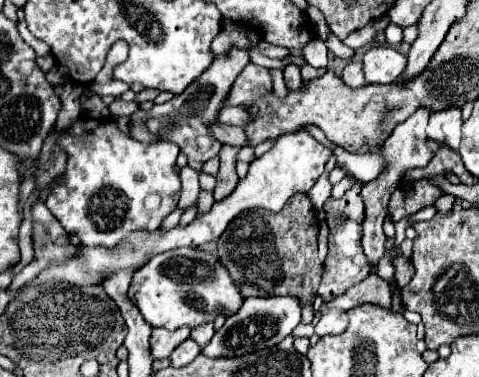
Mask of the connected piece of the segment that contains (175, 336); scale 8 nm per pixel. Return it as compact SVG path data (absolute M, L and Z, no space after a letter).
M181 327L177 331L167 331L167 329L153 329L151 333L151 353L155 359L163 359L169 357L173 353L173 349L183 343L189 337L189 327Z

